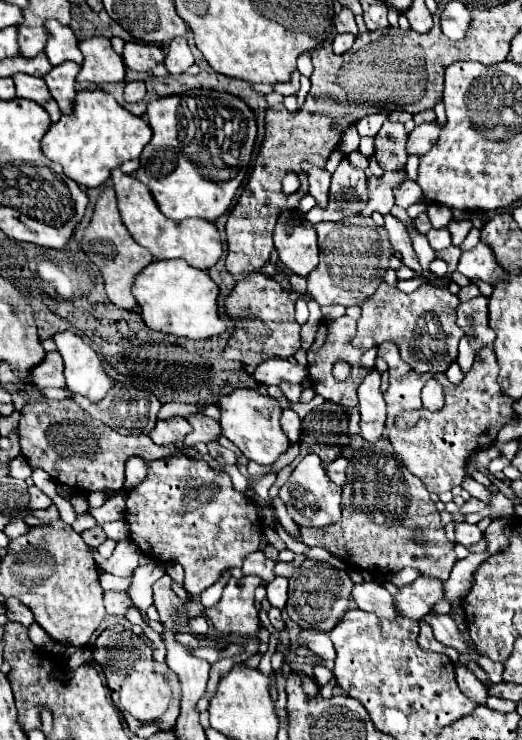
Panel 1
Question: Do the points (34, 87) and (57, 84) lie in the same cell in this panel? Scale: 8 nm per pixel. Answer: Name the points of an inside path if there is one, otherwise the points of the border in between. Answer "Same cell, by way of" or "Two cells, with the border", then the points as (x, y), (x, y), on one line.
Two cells, with the border (43, 78), (45, 85), (48, 87), (49, 93), (52, 95), (53, 101), (57, 102), (61, 115)

